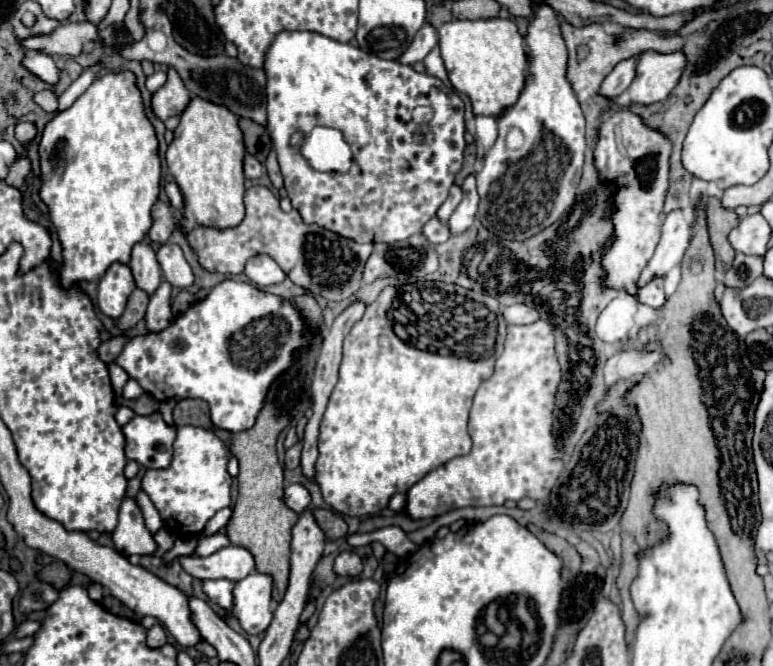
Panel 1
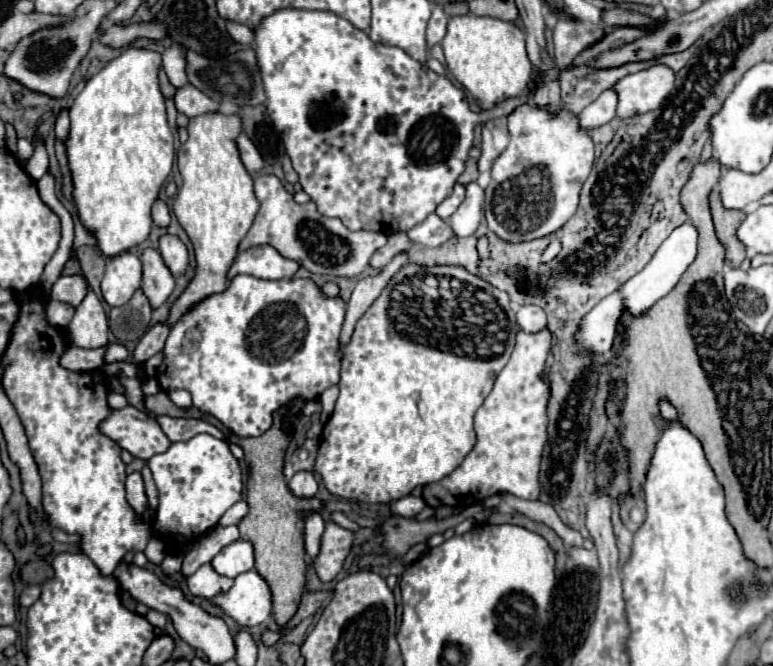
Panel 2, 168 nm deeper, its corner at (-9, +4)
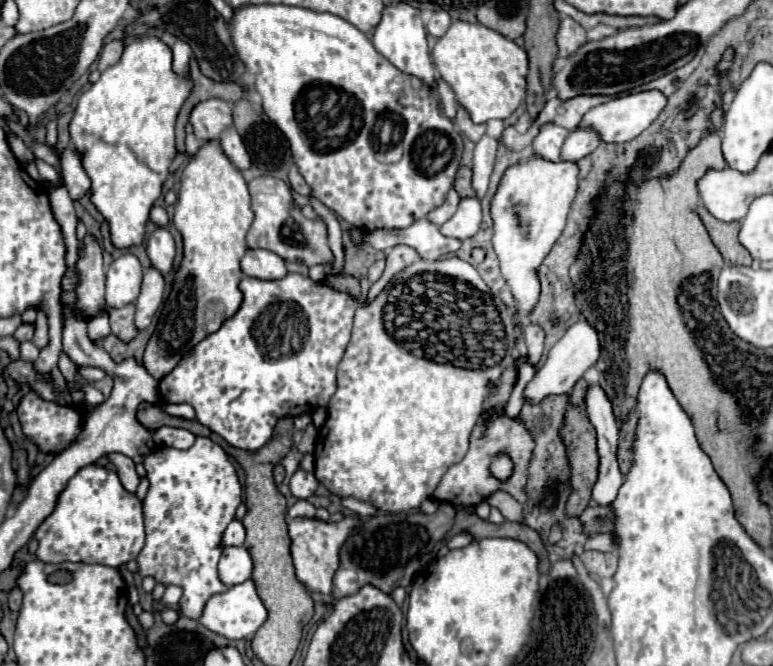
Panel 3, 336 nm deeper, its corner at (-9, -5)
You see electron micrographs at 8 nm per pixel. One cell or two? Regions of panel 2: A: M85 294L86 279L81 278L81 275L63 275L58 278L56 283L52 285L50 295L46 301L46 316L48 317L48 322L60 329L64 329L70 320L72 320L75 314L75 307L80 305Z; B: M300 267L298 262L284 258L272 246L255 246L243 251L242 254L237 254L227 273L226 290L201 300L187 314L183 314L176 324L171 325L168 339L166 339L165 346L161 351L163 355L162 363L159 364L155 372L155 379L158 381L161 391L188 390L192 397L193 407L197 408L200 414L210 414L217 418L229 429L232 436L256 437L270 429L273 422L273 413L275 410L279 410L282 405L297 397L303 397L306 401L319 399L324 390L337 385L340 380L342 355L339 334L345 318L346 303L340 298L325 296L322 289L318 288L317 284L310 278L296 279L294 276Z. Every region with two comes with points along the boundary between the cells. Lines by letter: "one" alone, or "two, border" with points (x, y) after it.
A: two, border (47, 298), (68, 301), (75, 306)
B: two, border (293, 277), (264, 279), (240, 273), (228, 282)

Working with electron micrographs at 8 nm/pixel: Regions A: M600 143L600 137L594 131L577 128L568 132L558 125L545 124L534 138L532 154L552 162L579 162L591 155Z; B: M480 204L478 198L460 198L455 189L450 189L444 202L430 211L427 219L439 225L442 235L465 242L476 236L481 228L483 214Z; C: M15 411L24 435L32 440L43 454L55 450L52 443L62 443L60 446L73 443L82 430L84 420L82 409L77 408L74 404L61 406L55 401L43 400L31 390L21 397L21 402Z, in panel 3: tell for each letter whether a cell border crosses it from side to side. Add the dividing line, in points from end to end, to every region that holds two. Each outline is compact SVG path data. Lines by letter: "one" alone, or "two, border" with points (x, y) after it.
A: two, border (569, 132), (561, 144), (561, 159)
B: two, border (461, 198), (456, 210), (439, 226)
C: one

